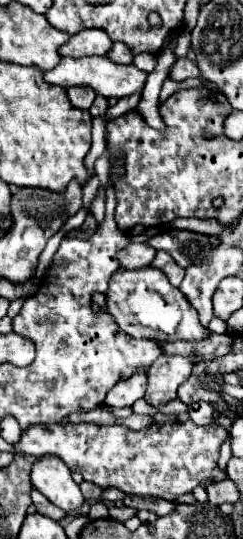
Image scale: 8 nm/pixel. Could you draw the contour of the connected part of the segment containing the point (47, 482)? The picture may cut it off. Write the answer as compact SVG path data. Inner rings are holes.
M59 457L37 459L37 463L33 465L33 471L31 471L31 483L53 505L71 513L71 511L77 511L85 499L81 495L79 485L71 479L71 473L61 467L67 467L67 465L63 465L63 461L59 461Z

